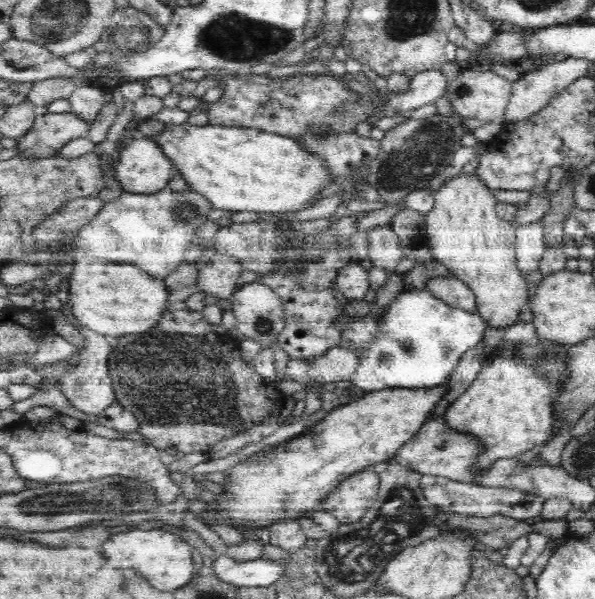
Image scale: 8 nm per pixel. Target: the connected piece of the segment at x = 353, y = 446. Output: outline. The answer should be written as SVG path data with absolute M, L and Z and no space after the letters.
M447 383L441 387L435 387L433 389L400 388L399 390L370 391L366 392L364 396L361 396L354 402L339 405L339 409L335 407L331 413L327 413L327 417L325 417L319 425L315 425L313 429L307 429L301 437L297 437L297 439L293 439L293 441L285 443L285 445L283 445L283 449L281 449L281 445L279 445L279 447L273 451L273 455L271 455L269 459L265 459L265 461L261 461L261 463L241 463L241 465L235 465L235 467L233 467L233 471L231 471L231 475L229 475L231 483L227 485L227 495L225 495L225 497L221 497L221 501L223 501L225 505L223 505L217 513L223 513L223 515L231 517L231 521L233 521L233 523L237 523L237 525L241 525L241 527L249 527L249 525L273 527L271 523L275 523L276 525L277 522L291 520L291 517L308 517L308 515L303 515L303 513L311 513L311 511L319 505L319 501L321 501L321 505L323 505L323 501L329 497L329 494L335 491L337 487L339 487L340 484L347 478L351 478L355 474L360 474L361 470L369 469L369 467L379 465L380 463L389 462L393 455L395 455L401 447L410 442L421 430L421 427L430 419L429 416L434 413L437 403L445 397L445 393L447 393Z

